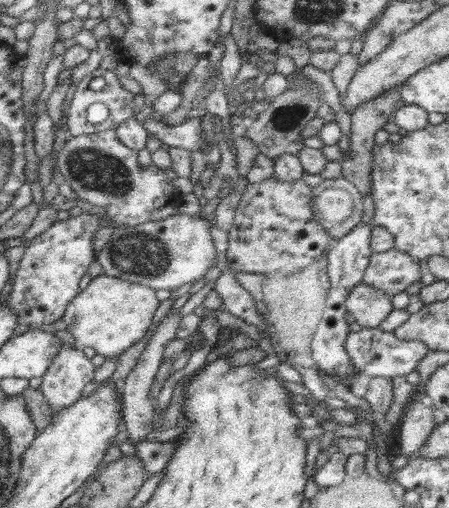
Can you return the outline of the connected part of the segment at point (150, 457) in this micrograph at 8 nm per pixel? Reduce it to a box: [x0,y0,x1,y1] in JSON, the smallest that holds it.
[135,441,177,477]

